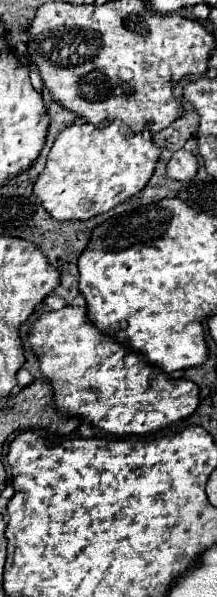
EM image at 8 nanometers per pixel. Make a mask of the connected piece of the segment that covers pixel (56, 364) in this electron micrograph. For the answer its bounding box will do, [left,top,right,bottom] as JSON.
[28,307,200,435]

